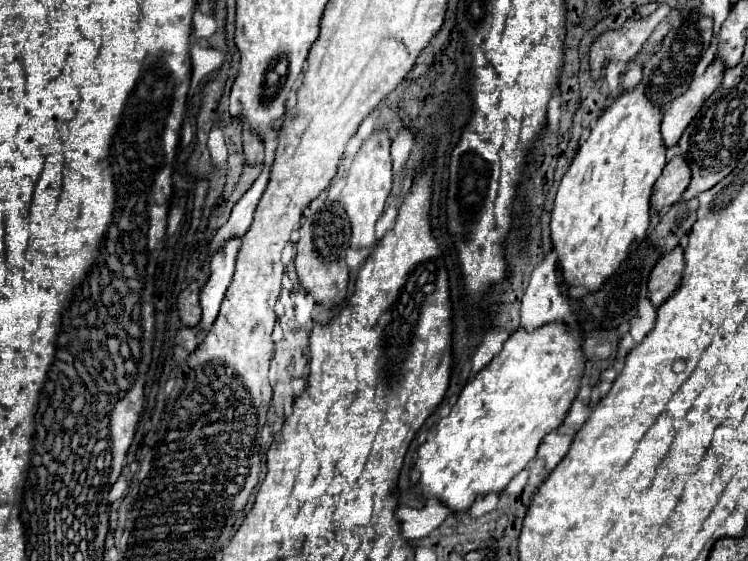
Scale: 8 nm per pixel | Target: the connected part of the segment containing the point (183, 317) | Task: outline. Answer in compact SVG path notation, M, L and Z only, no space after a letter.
M190 283L180 295L178 295L178 317L182 325L186 327L198 327L200 323L200 287L198 283Z

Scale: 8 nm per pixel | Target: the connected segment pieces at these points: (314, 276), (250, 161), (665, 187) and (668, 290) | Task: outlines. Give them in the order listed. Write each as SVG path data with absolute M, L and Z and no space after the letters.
M316 199L304 215L306 221L300 227L300 239L296 245L296 275L302 289L312 295L320 307L334 307L346 299L348 267L344 257L350 245L350 223L340 203L322 203L320 199Z
M244 129L242 141L244 141L246 165L262 165L264 163L264 143L262 143L262 139L256 133L252 133L250 129Z
M674 157L666 163L660 179L654 183L650 205L654 211L664 211L682 199L682 193L690 185L690 167L682 157Z
M682 247L672 249L658 261L658 265L654 265L648 277L648 293L654 307L658 307L662 301L666 301L666 297L674 293L682 279L682 271L684 271Z

